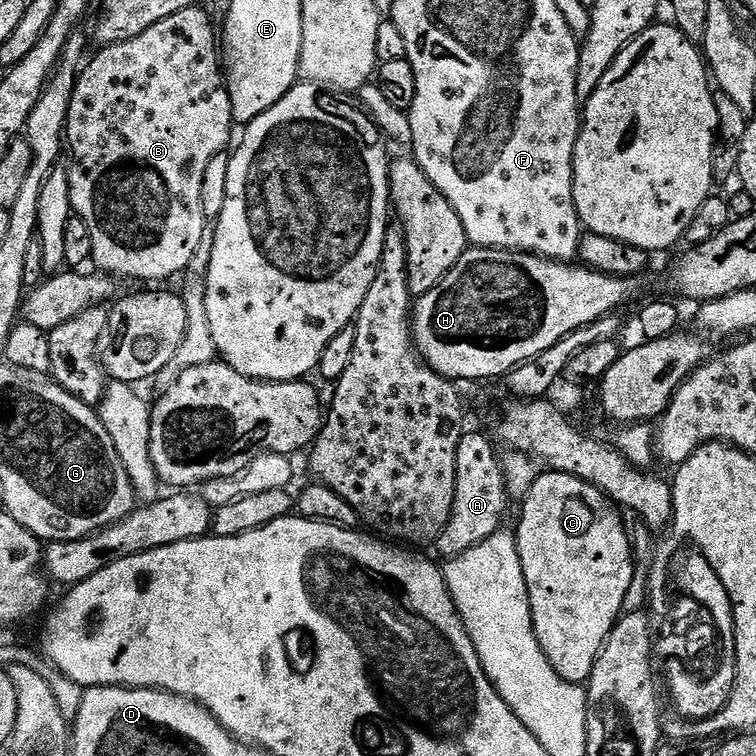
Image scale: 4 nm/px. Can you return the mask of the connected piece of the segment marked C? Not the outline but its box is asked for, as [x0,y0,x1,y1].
[514,471,636,685]

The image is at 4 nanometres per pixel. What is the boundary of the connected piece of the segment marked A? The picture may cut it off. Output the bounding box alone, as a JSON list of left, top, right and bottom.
[434,431,510,558]

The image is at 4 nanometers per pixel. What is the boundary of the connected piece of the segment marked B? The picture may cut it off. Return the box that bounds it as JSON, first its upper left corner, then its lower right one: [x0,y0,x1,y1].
[65,7,234,280]

